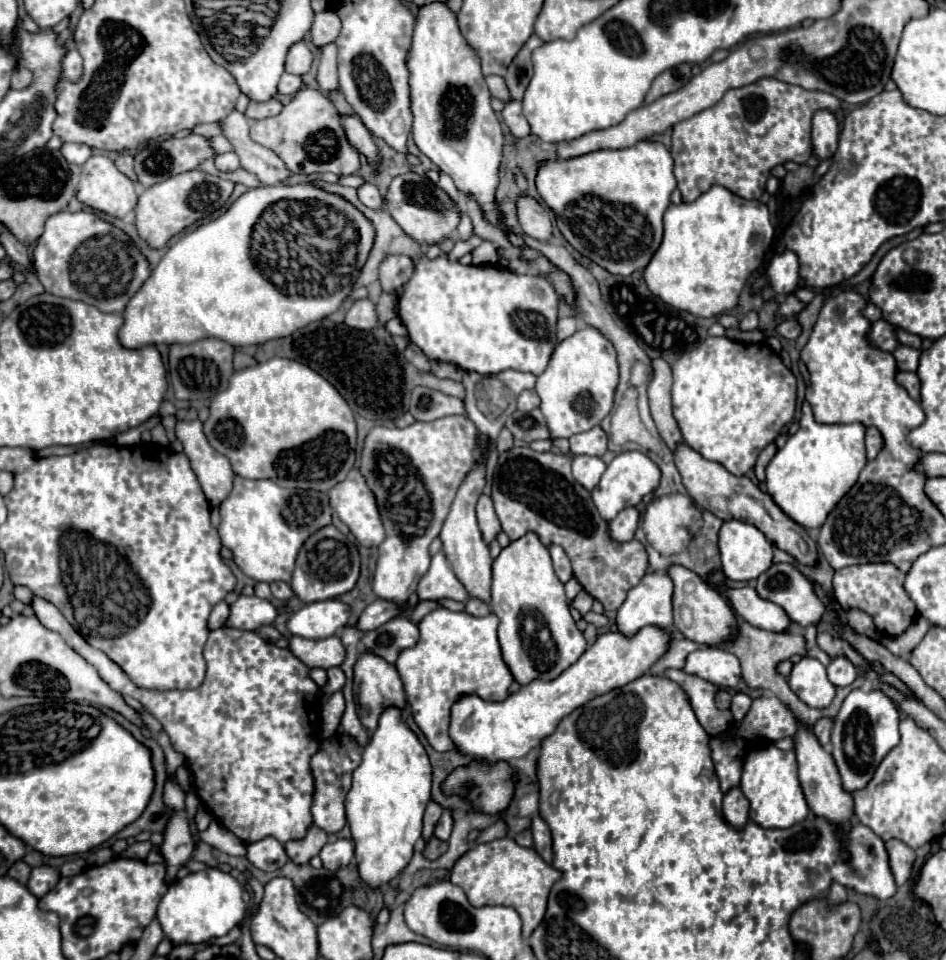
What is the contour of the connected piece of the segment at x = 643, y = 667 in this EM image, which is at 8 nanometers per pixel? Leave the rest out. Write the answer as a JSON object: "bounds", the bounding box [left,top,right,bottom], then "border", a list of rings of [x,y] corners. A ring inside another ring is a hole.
{"bounds":[450,625,670,761],"border":[[[646,625],[630,637],[620,631],[602,633],[584,651],[584,655],[554,681],[536,679],[530,685],[520,687],[518,693],[512,693],[498,703],[482,701],[478,695],[466,695],[458,699],[452,707],[450,737],[456,743],[456,749],[470,757],[486,761],[510,761],[524,757],[530,749],[538,747],[544,737],[554,733],[558,723],[576,707],[650,671],[650,667],[668,651],[670,641],[670,631],[658,629],[654,625]],[[468,719],[470,727],[464,727]]]}

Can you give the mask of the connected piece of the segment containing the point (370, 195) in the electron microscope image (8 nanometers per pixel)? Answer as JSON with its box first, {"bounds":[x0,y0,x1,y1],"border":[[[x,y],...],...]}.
{"bounds":[358,183,384,209],"border":[[[364,183],[364,185],[358,187],[358,199],[360,199],[364,205],[372,207],[372,209],[378,209],[378,207],[384,205],[384,199],[380,197],[378,189],[376,189],[372,183]]]}

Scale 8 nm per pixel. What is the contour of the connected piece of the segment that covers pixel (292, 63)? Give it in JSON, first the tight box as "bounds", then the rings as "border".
{"bounds":[286,41,314,75],"border":[[[298,41],[290,47],[288,57],[286,57],[286,71],[294,73],[294,75],[304,75],[310,71],[310,65],[314,61],[312,51],[308,49],[308,45],[304,41]]]}

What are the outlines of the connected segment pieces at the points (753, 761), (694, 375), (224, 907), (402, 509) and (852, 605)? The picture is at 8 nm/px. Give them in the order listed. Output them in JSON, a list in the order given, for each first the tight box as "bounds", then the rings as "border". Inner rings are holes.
[{"bounds":[740,745,808,829],"border":[[[774,745],[754,749],[744,759],[740,789],[750,801],[750,819],[764,829],[786,829],[808,817],[808,805],[798,781],[798,763],[794,751],[780,751]]]},{"bounds":[672,337,796,475],"border":[[[708,337],[696,351],[684,353],[672,365],[672,405],[684,443],[708,461],[724,465],[732,475],[746,475],[760,451],[776,441],[796,411],[796,377],[764,343],[736,343],[728,337]]]},{"bounds":[158,867,246,943],"border":[[[208,867],[198,873],[188,873],[186,877],[170,883],[166,895],[158,905],[158,921],[164,935],[174,943],[204,943],[224,937],[228,931],[244,921],[246,905],[242,901],[242,887],[230,875],[216,867]]]},{"bounds":[360,415,476,609],"border":[[[460,415],[430,423],[416,421],[406,429],[374,427],[368,433],[360,471],[378,499],[386,529],[386,539],[378,547],[372,583],[376,597],[394,601],[400,609],[408,607],[408,597],[416,591],[418,581],[430,567],[428,547],[442,529],[458,485],[462,485],[462,477],[466,477],[474,465],[476,439],[476,425]]]},{"bounds":[834,563,918,637],"border":[[[866,563],[844,567],[834,573],[834,591],[846,591],[848,609],[860,609],[868,613],[878,631],[888,637],[900,637],[916,619],[918,609],[904,589],[906,575],[890,563]]]}]

